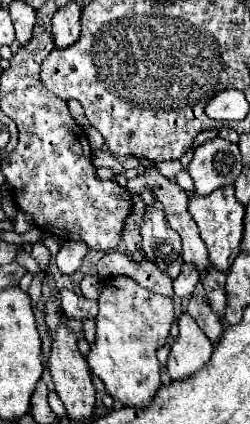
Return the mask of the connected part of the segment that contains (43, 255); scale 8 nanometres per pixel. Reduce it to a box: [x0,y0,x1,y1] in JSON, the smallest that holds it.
[32,240,50,270]

